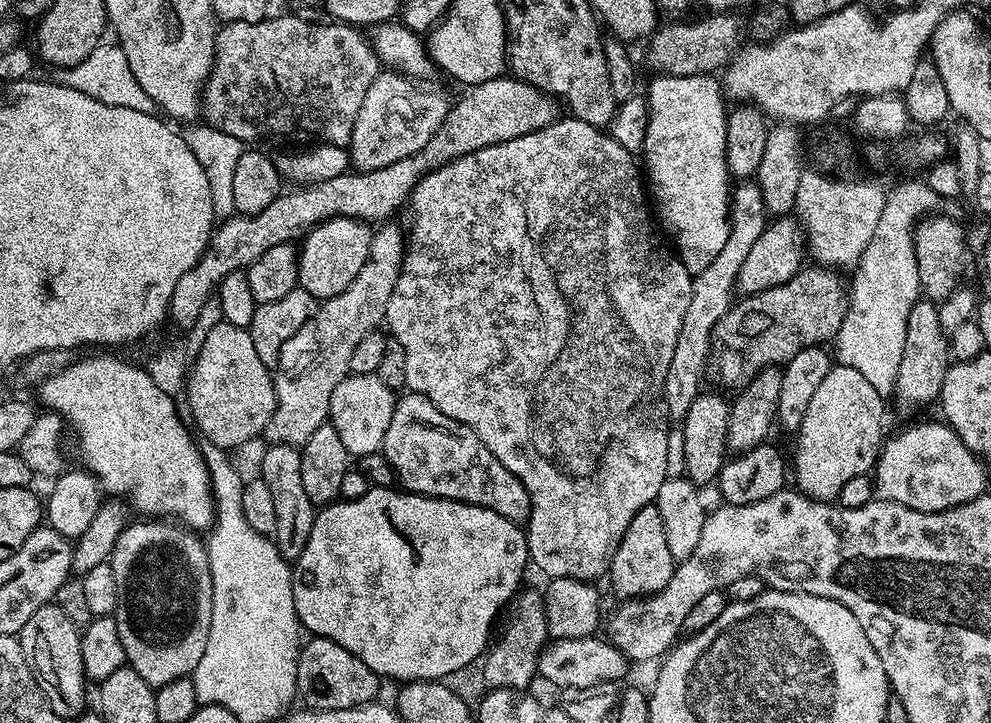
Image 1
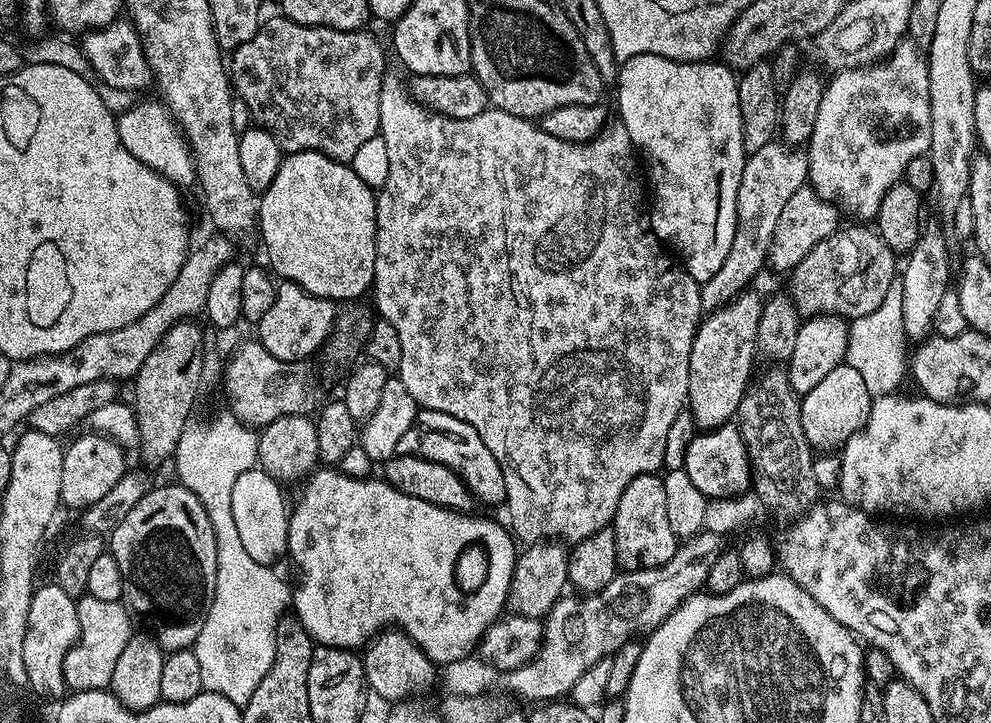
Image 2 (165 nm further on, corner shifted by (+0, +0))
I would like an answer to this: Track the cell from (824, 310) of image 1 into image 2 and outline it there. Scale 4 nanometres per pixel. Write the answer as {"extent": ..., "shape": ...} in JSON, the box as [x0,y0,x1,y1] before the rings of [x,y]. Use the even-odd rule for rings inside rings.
{"extent":[787,226,898,321],"shape":[[[868,226],[856,227],[860,228],[841,227],[833,231],[792,269],[787,295],[801,317],[848,316],[847,319],[853,321],[879,310],[884,299],[893,291],[898,262],[890,262],[894,255],[892,249],[885,244],[879,231]]]}

